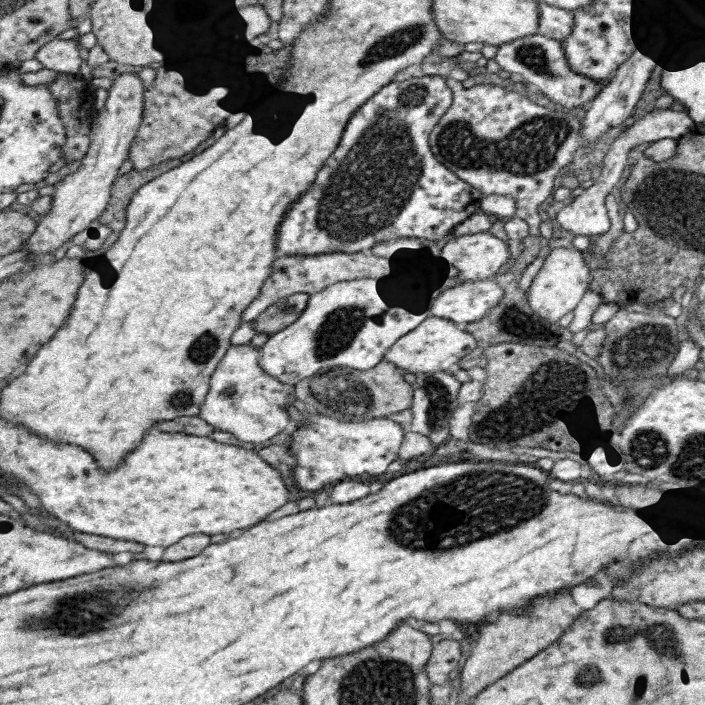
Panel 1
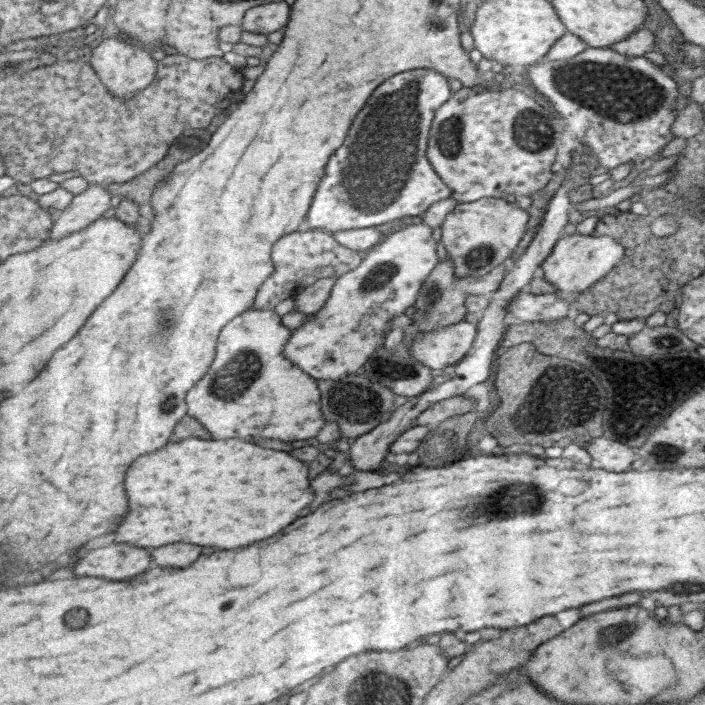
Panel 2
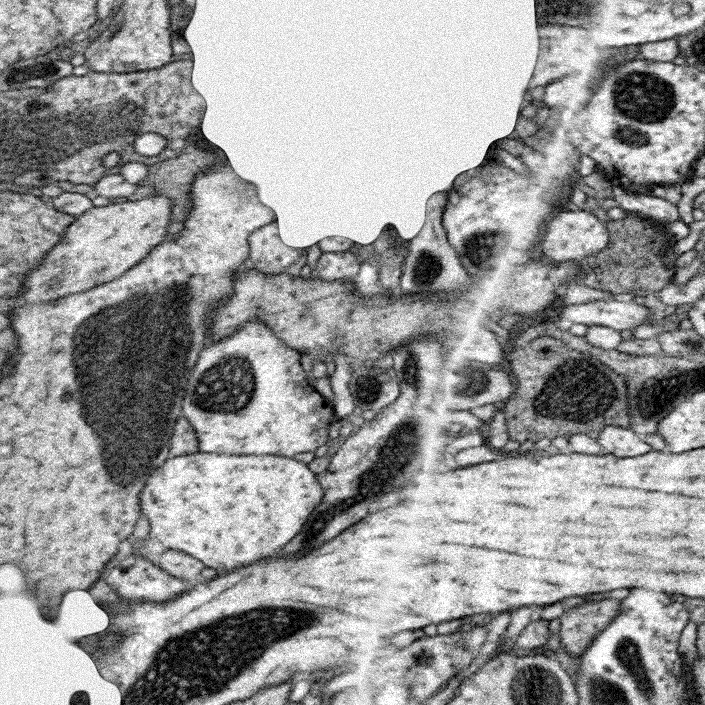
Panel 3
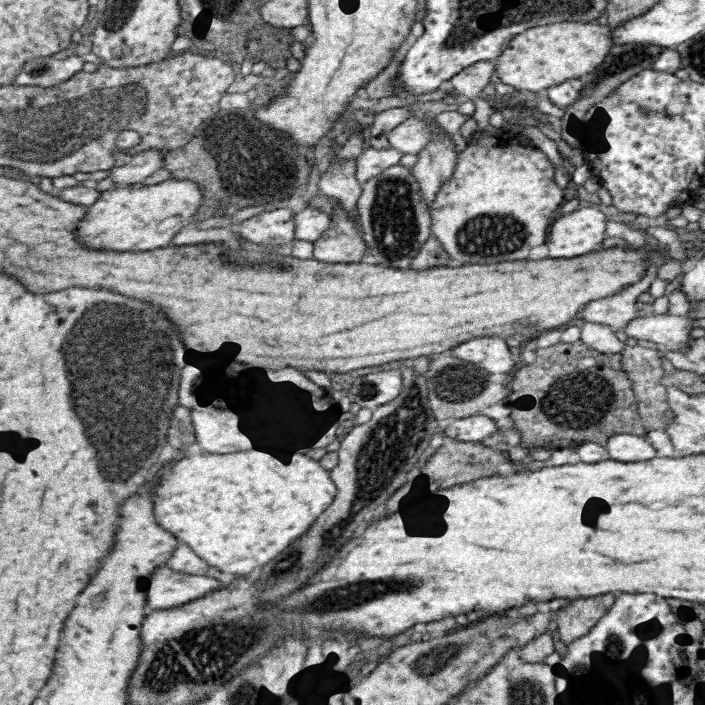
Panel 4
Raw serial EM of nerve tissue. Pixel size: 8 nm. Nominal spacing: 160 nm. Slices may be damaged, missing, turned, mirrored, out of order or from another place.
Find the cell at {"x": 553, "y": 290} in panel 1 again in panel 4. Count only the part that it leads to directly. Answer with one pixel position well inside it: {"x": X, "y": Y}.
{"x": 580, "y": 232}

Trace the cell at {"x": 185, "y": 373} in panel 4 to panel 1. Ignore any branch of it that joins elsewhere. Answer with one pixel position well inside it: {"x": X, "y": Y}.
{"x": 242, "y": 400}

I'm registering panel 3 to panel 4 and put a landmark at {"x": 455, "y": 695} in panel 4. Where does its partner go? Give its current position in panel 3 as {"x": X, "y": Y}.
{"x": 457, "y": 689}

